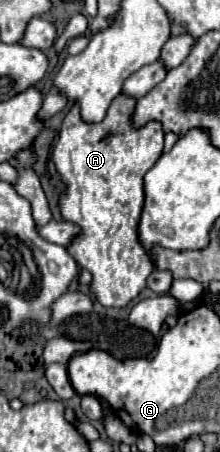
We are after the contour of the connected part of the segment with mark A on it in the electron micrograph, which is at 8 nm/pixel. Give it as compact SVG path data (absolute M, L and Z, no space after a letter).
M119 93L113 99L101 123L83 121L79 113L79 105L77 103L71 105L69 113L63 119L59 141L55 143L51 153L57 171L67 183L67 193L59 201L61 215L63 219L73 221L81 227L81 235L77 235L77 239L67 247L67 251L83 269L89 269L93 273L91 289L97 301L105 307L125 307L131 299L135 299L145 289L147 277L153 271L153 263L145 253L143 243L139 241L139 219L141 219L143 201L145 201L143 177L163 153L163 129L159 121L149 121L143 127L133 127L135 103L137 99L133 99L131 95Z

